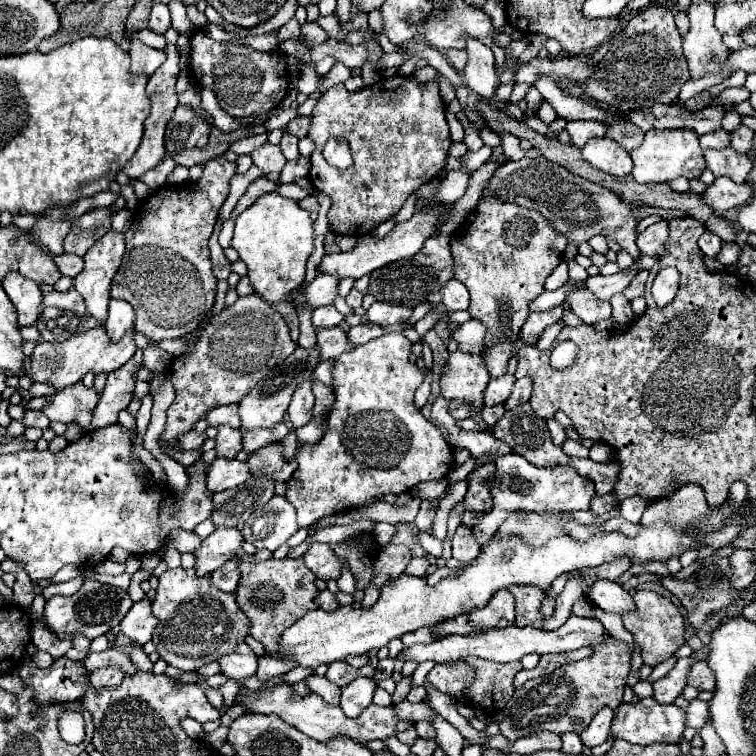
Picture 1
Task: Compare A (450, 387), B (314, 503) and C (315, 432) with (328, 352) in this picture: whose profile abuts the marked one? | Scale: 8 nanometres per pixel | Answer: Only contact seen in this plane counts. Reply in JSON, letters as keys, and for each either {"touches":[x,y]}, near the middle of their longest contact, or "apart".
{"A":"apart","B":{"touches":[343,352]},"C":"apart"}

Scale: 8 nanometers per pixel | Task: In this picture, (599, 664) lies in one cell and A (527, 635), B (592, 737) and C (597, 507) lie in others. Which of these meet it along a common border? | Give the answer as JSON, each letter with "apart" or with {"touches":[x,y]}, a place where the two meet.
{"A":{"touches":[599,642]},"B":{"touches":[595,715]},"C":"apart"}

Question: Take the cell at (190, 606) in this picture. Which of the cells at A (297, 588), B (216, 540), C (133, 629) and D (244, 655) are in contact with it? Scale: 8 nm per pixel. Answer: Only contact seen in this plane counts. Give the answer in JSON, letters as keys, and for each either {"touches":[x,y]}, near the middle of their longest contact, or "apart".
{"A":{"touches":[242,612]},"B":{"touches":[199,575]},"C":{"touches":[154,617]},"D":{"touches":[231,651]}}

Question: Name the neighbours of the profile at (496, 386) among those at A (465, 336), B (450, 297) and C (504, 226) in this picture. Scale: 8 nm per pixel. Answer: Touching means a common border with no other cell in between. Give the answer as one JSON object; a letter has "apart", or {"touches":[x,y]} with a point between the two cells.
{"A":"apart","B":"apart","C":{"touches":[503,373]}}

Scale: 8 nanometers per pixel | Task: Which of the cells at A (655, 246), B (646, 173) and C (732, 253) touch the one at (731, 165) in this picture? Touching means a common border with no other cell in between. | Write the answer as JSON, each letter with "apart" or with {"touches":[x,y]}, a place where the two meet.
{"A":"apart","B":{"touches":[704,159]},"C":"apart"}

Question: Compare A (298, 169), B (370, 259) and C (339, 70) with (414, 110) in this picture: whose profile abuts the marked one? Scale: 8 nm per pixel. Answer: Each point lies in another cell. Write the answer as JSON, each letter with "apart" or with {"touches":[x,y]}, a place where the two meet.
{"A":{"touches":[309,166]},"B":{"touches":[364,235]},"C":{"touches":[333,84]}}

